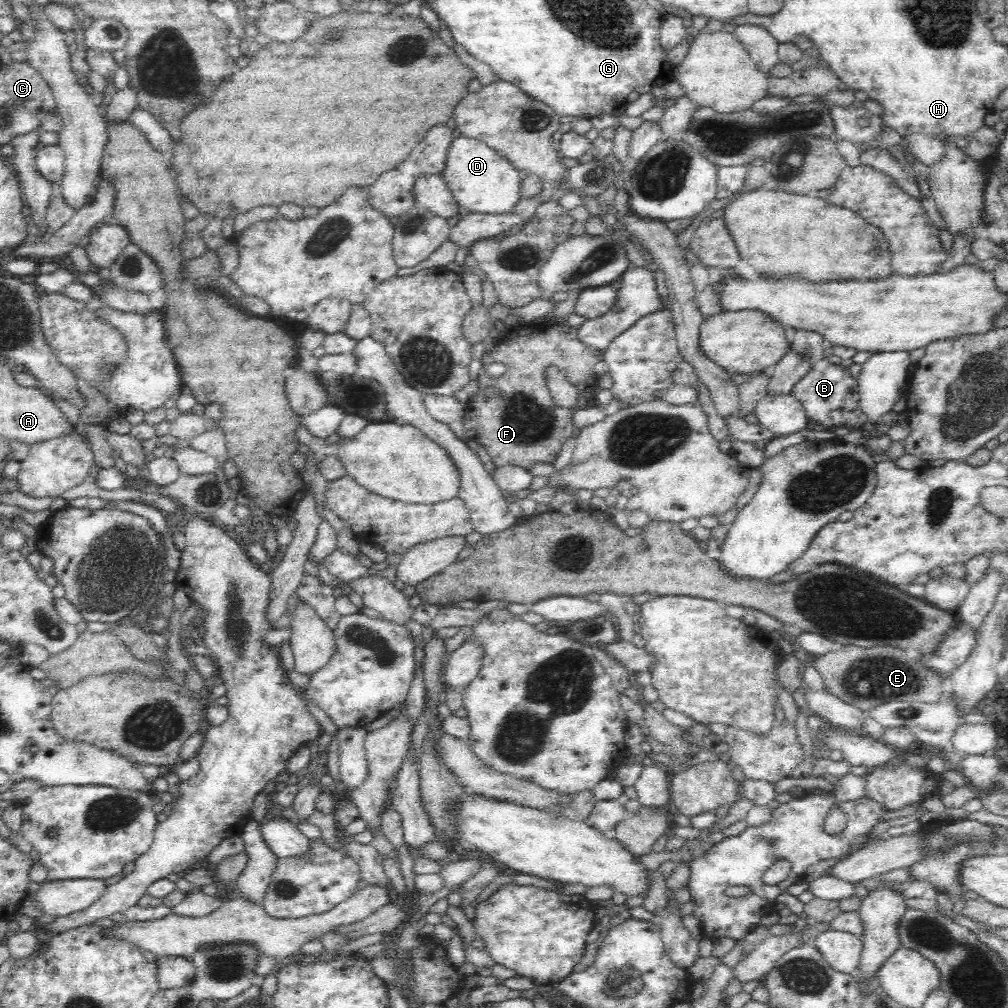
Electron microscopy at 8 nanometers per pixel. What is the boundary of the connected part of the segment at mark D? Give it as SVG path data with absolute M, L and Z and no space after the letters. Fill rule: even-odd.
M460 135L455 138L448 151L443 177L454 200L470 213L499 215L511 213L521 198L519 170L492 147Z

